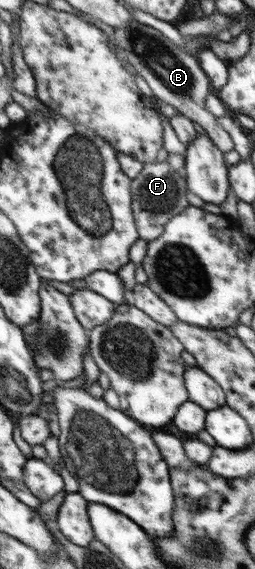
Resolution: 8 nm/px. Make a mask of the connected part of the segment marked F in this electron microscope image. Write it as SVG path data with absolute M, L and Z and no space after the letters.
M167 161L145 162L142 171L131 180L131 207L139 238L146 241L156 240L164 232L165 224L189 206L187 183L182 170L170 169Z

